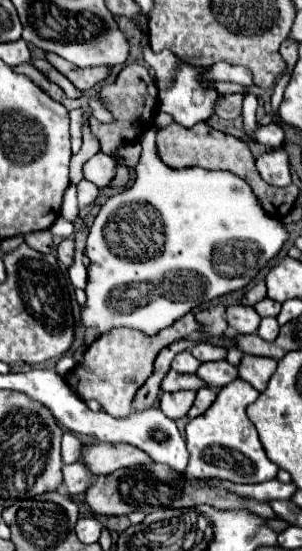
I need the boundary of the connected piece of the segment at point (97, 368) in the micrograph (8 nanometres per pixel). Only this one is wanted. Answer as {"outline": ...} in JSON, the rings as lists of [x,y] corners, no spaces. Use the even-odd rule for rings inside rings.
{"outline":[[[187,313],[185,317],[175,321],[173,327],[167,327],[153,337],[147,337],[145,333],[131,331],[131,329],[113,329],[113,333],[105,333],[105,337],[95,339],[87,347],[83,361],[69,371],[67,385],[79,399],[83,401],[95,399],[105,413],[109,413],[111,417],[125,419],[131,415],[131,401],[137,389],[153,373],[153,363],[157,353],[167,345],[171,345],[173,341],[179,341],[195,333],[203,333],[203,325],[195,319],[193,313]]]}

